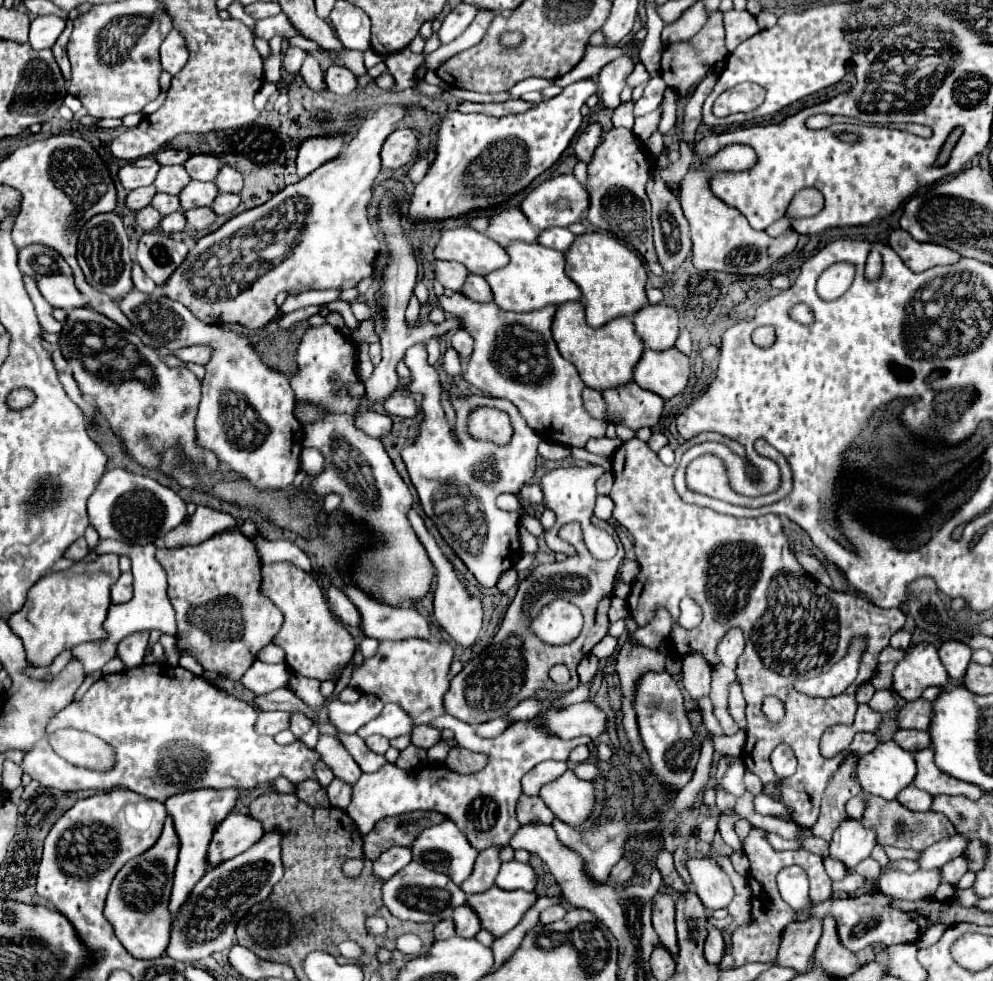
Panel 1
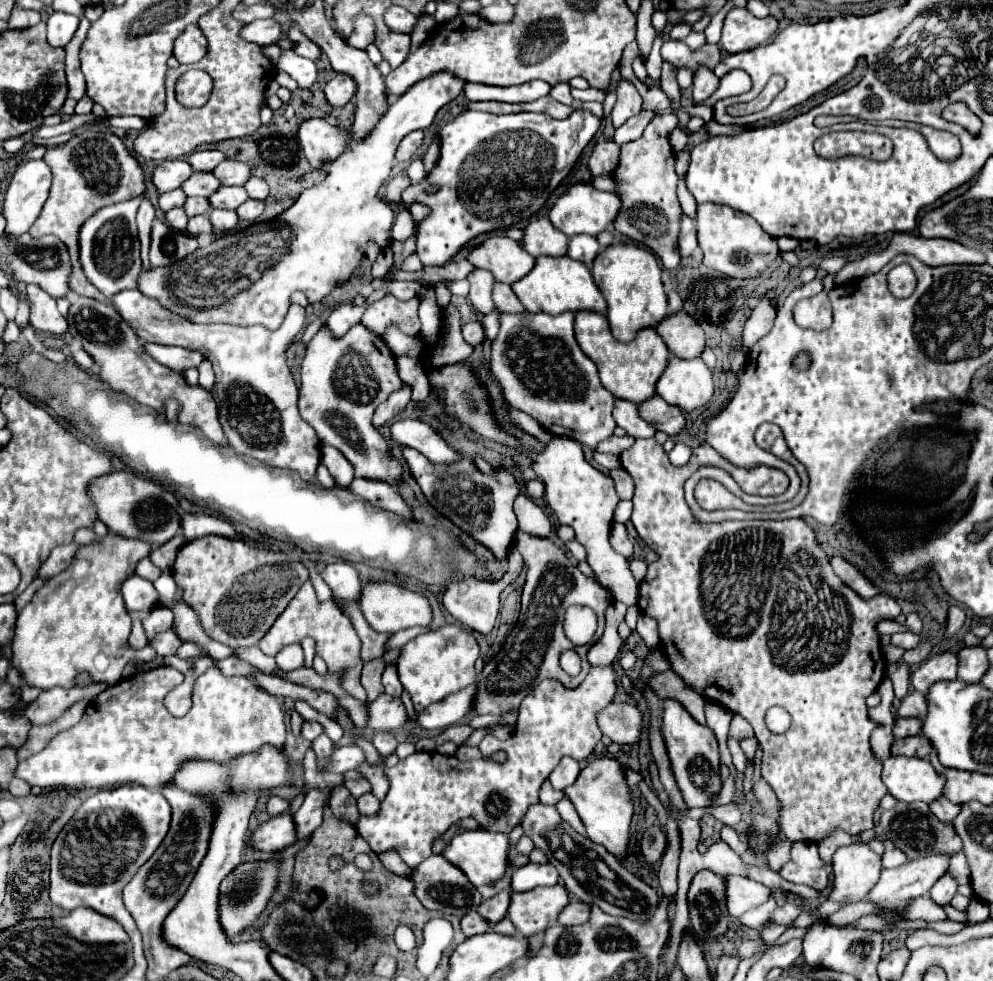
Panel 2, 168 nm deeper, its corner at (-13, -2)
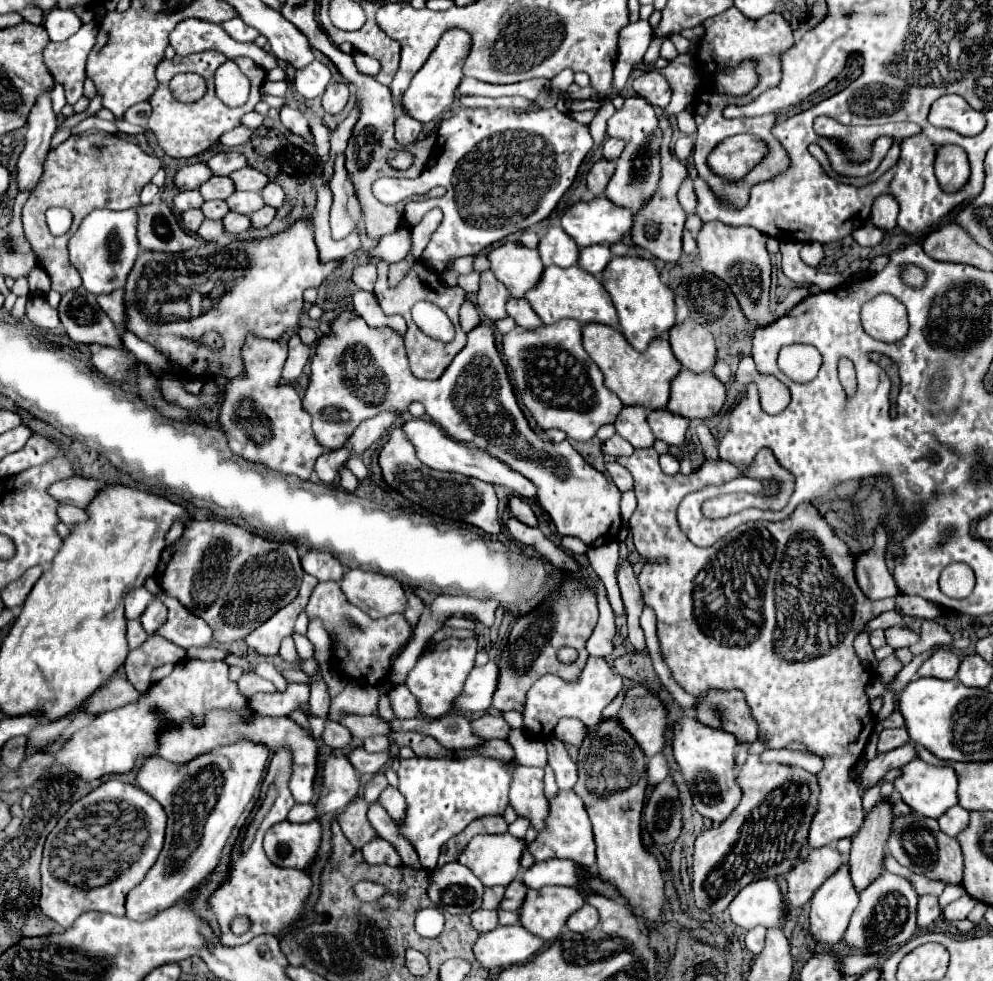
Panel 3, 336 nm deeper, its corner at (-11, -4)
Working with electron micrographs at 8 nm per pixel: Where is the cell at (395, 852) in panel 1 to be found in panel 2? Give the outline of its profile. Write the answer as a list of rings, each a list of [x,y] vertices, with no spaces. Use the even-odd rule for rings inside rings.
[[[591,667],[585,681],[577,689],[567,689],[555,679],[543,679],[521,702],[513,737],[507,741],[485,737],[483,745],[489,745],[489,749],[487,751],[483,749],[481,759],[459,761],[457,757],[415,751],[407,759],[399,761],[395,767],[385,769],[391,789],[387,797],[381,801],[381,809],[375,817],[361,815],[357,831],[367,841],[372,851],[376,853],[376,850],[395,849],[409,867],[415,867],[423,859],[427,859],[433,853],[431,851],[433,841],[441,837],[451,825],[459,823],[461,819],[475,817],[479,825],[487,831],[509,833],[517,823],[521,823],[521,817],[527,811],[527,805],[531,805],[531,801],[539,801],[539,787],[547,779],[551,769],[559,763],[559,757],[569,755],[581,761],[593,753],[595,743],[601,739],[601,731],[597,727],[597,711],[613,703],[613,697],[617,691],[615,681],[617,681],[617,675],[613,667]],[[497,751],[505,751],[507,759],[503,763],[493,761],[493,755]]]

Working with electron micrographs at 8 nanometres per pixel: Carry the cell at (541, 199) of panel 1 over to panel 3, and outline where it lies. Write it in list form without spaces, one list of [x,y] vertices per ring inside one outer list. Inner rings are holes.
[[[595,197],[587,203],[577,203],[561,217],[563,231],[579,245],[617,243],[629,233],[633,213],[625,207],[617,207],[605,197]]]

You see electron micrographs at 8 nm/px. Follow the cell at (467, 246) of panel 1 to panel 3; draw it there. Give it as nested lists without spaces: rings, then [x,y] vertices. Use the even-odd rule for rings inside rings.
[[[501,243],[487,253],[493,275],[507,287],[511,297],[523,297],[525,291],[537,285],[543,263],[537,249],[529,249],[519,243]]]

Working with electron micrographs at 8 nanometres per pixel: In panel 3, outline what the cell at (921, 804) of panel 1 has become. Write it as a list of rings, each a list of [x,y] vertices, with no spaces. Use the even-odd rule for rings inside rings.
[[[955,805],[949,811],[945,811],[945,815],[939,817],[939,827],[945,835],[955,837],[959,831],[963,831],[969,823],[969,811],[965,811],[963,807]]]

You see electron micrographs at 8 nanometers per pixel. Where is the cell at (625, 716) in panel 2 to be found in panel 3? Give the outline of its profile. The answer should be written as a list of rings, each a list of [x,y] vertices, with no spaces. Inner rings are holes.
[[[643,685],[627,689],[623,705],[615,719],[621,723],[621,727],[625,727],[625,731],[629,731],[629,735],[633,735],[641,751],[645,751],[645,757],[661,753],[665,745],[663,733],[667,721],[665,709],[651,689]]]

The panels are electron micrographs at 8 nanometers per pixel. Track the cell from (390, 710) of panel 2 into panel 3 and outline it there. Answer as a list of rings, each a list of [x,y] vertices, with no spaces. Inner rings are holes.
[[[405,685],[393,687],[387,695],[389,695],[391,709],[393,709],[397,719],[413,719],[419,715],[419,705]]]

